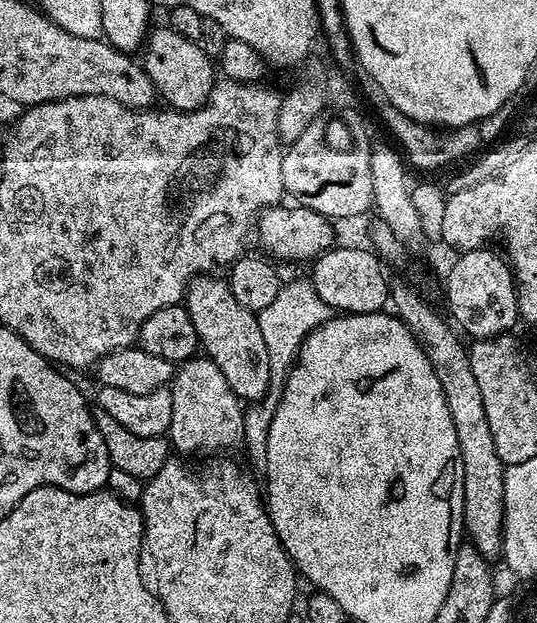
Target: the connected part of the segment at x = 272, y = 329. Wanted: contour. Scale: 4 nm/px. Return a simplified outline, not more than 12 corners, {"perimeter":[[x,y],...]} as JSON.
{"perimeter":[[307,279],[258,312],[269,352],[265,399],[244,411],[244,449],[267,468],[268,430],[306,336],[332,310]]}

